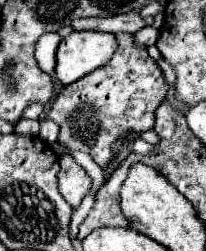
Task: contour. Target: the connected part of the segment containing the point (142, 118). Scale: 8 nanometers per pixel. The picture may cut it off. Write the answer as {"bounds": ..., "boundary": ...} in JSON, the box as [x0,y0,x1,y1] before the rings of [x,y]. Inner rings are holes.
{"bounds":[46,33,168,167],"boundary":[[[116,33],[118,47],[114,57],[100,69],[94,69],[86,77],[72,85],[66,85],[56,93],[46,117],[60,125],[58,141],[68,145],[72,151],[84,151],[92,159],[106,167],[114,157],[112,145],[124,133],[142,133],[154,127],[154,111],[166,97],[168,83],[162,69],[148,55],[146,47],[136,45],[134,35]]]}

